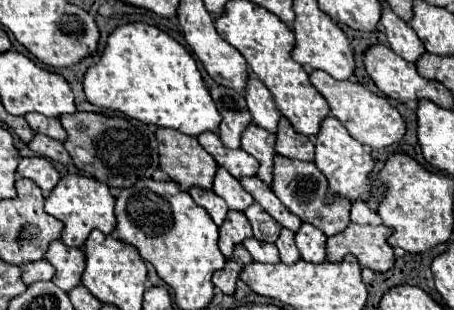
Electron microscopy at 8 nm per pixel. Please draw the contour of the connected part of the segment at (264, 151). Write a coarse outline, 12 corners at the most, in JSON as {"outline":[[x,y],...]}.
{"outline":[[256,124],[244,130],[240,148],[260,162],[256,176],[272,182],[276,138]]}

